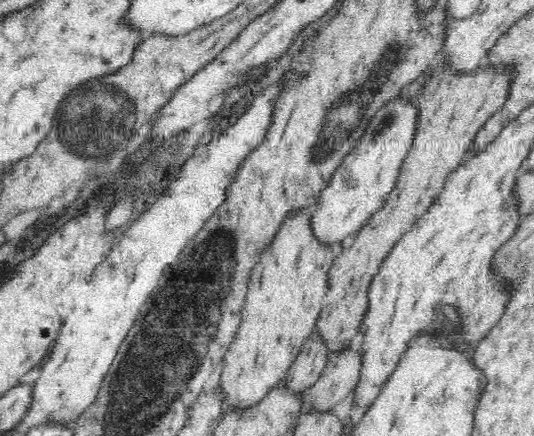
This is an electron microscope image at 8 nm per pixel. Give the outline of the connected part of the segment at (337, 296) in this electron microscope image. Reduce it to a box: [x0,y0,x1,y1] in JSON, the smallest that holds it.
[314,67,508,359]

